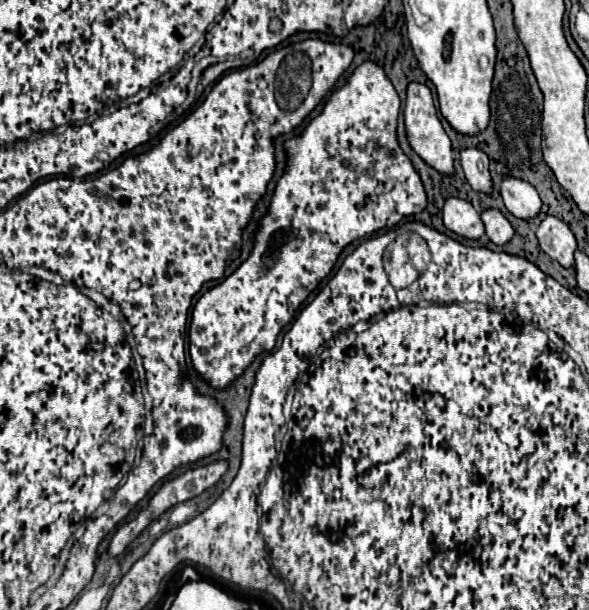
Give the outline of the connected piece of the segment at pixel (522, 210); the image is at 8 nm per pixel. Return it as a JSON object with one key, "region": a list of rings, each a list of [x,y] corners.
{"region":[[[504,178],[500,192],[504,198],[506,210],[512,216],[520,220],[532,220],[540,214],[540,208],[542,208],[540,196],[528,182],[518,178]]]}

